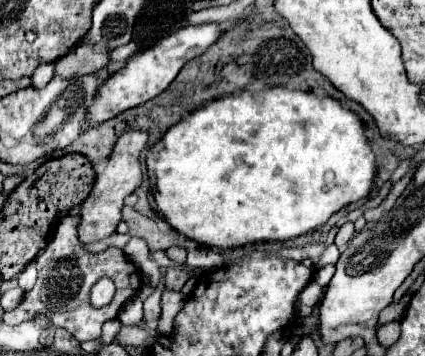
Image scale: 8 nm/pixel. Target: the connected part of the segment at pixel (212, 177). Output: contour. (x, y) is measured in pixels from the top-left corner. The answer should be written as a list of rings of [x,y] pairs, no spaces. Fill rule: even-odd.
[[[267,88],[261,92],[251,92],[251,90],[239,90],[233,92],[225,98],[213,100],[207,106],[195,110],[175,126],[171,126],[157,144],[153,144],[147,152],[147,170],[151,174],[151,192],[153,200],[157,206],[159,216],[183,234],[185,238],[201,244],[201,246],[215,246],[215,248],[239,248],[245,244],[253,244],[259,240],[289,240],[295,236],[301,236],[305,232],[311,232],[319,226],[323,226],[337,210],[349,206],[351,202],[357,202],[361,198],[367,198],[367,194],[373,188],[375,180],[375,154],[363,134],[363,124],[357,118],[355,112],[345,110],[337,100],[331,96],[317,96],[313,92],[303,92],[303,90],[289,90],[289,88]]]

